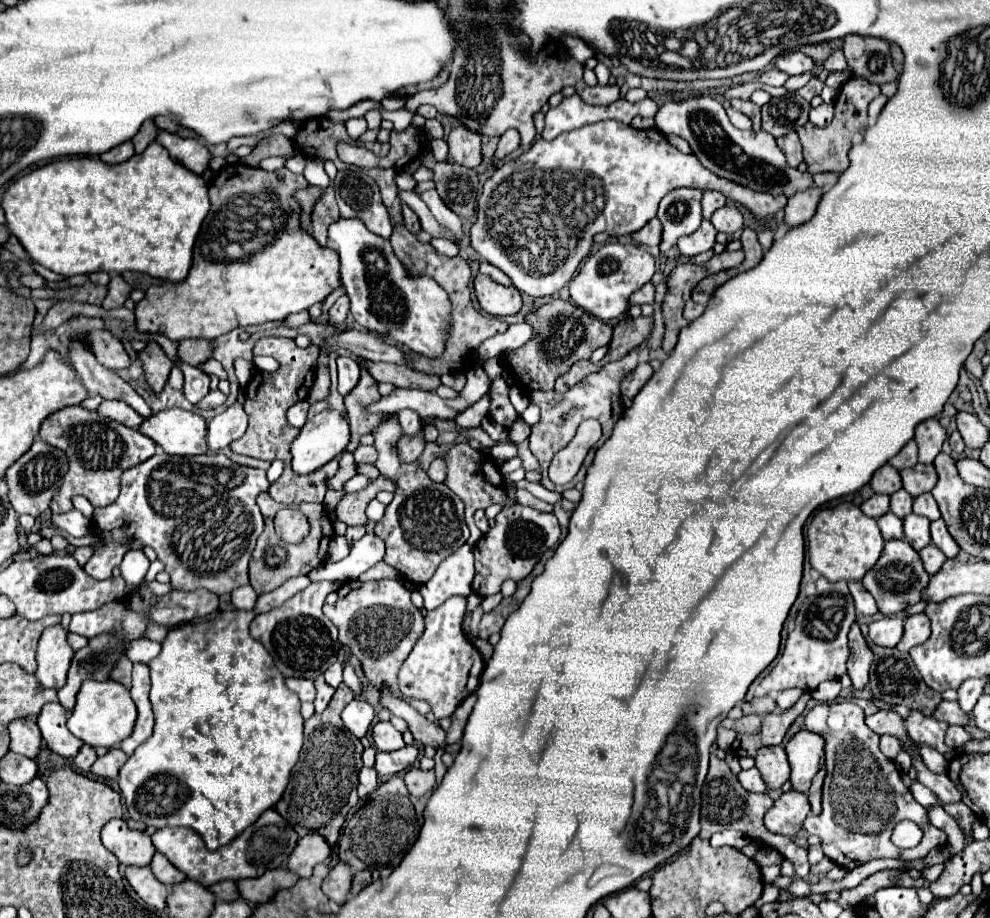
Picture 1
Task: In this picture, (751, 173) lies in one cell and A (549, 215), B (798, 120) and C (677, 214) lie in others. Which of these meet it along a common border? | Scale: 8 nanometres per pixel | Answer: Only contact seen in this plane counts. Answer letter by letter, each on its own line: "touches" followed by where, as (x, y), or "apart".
A: touches (733, 180)
B: touches (769, 133)
C: apart

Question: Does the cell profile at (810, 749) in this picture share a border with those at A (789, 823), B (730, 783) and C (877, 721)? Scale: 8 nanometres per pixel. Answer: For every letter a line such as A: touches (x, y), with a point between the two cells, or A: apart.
A: touches (799, 791)
B: apart
C: apart

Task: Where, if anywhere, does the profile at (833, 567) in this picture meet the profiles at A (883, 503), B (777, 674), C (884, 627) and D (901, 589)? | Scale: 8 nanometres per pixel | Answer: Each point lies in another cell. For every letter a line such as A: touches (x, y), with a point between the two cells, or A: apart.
A: touches (866, 514)
B: touches (833, 581)
C: apart
D: touches (875, 563)

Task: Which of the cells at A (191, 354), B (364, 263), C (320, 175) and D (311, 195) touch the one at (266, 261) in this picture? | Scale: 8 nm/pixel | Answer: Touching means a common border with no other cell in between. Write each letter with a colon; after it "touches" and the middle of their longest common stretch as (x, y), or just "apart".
A: touches (196, 338)
B: touches (339, 263)
C: touches (305, 179)
D: touches (301, 207)

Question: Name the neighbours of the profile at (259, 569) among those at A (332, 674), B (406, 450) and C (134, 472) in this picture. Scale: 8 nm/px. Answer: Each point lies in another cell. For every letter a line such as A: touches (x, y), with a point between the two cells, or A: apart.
A: apart
B: apart
C: touches (259, 535)

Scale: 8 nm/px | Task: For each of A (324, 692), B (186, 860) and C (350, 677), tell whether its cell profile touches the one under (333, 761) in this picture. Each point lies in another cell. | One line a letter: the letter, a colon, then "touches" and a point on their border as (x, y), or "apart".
A: touches (328, 704)
B: touches (287, 822)
C: touches (350, 688)

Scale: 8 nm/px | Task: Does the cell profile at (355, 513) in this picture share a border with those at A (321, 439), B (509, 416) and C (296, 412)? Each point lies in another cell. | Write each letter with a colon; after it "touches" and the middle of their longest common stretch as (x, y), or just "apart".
A: apart
B: apart
C: apart

